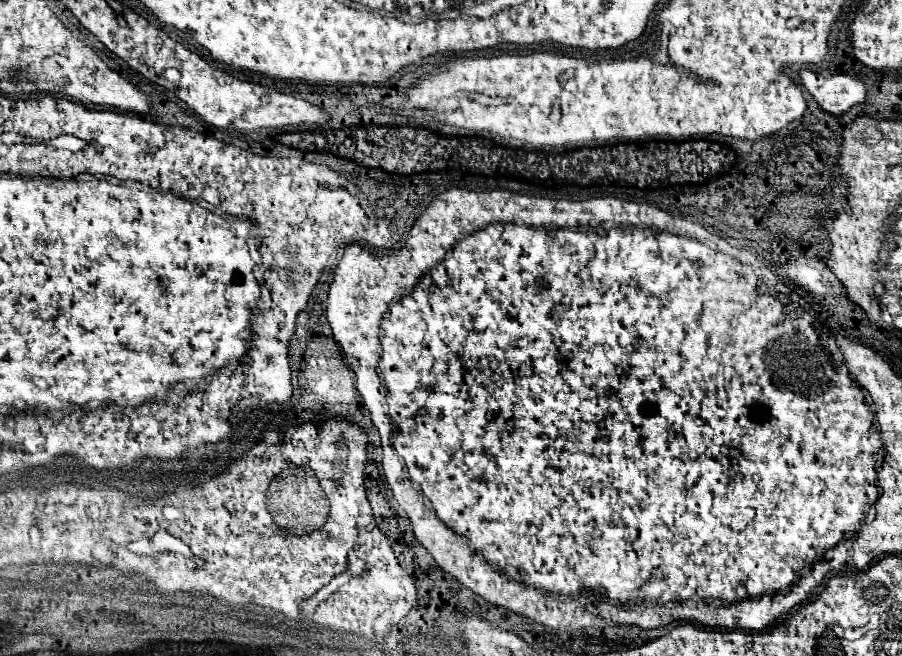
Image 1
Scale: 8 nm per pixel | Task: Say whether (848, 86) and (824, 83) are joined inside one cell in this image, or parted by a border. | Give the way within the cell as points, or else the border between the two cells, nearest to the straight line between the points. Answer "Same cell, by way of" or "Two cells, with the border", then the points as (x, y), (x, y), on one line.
Same cell, by way of (838, 81)

